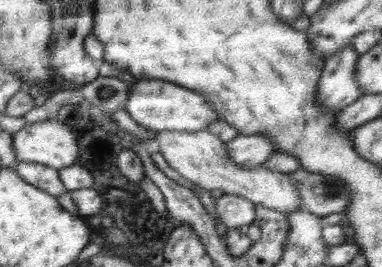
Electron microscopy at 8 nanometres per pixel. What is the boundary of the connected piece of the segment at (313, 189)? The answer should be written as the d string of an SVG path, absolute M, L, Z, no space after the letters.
M298 169L289 174L294 185L300 189L300 203L314 215L325 217L340 213L350 204L348 185L338 177L322 177Z

